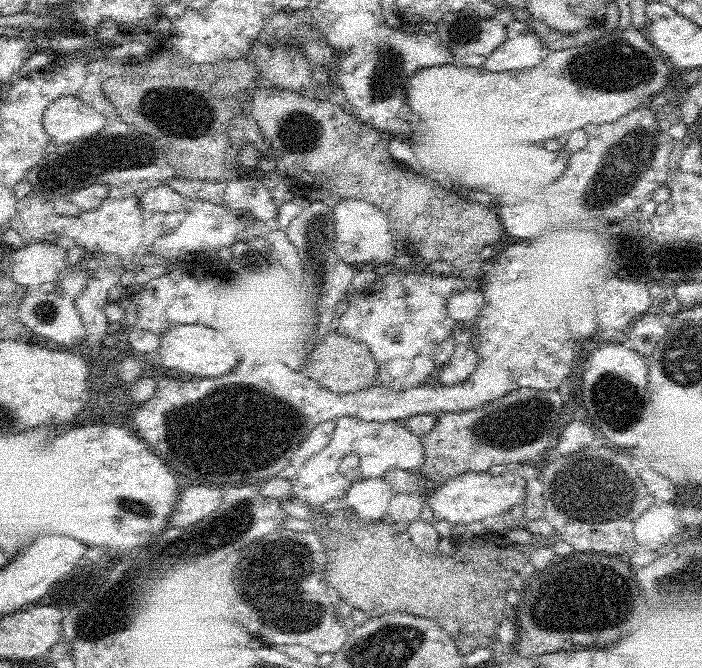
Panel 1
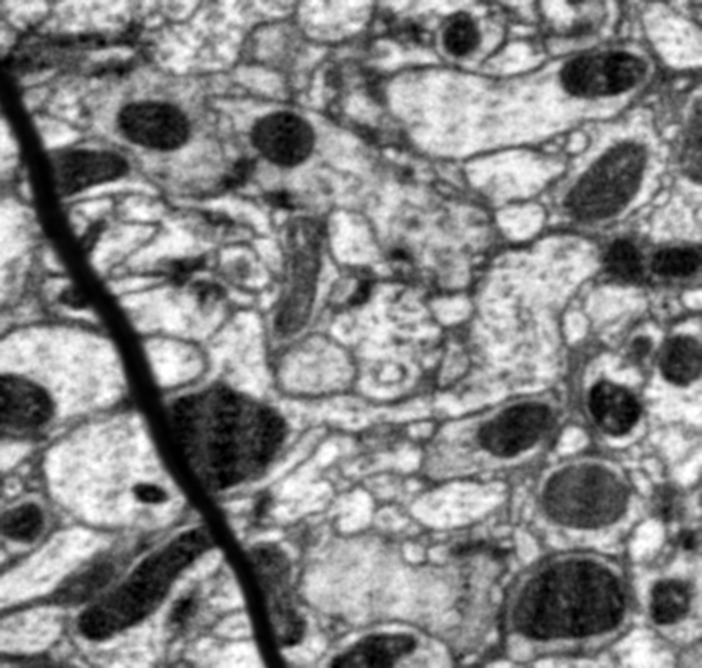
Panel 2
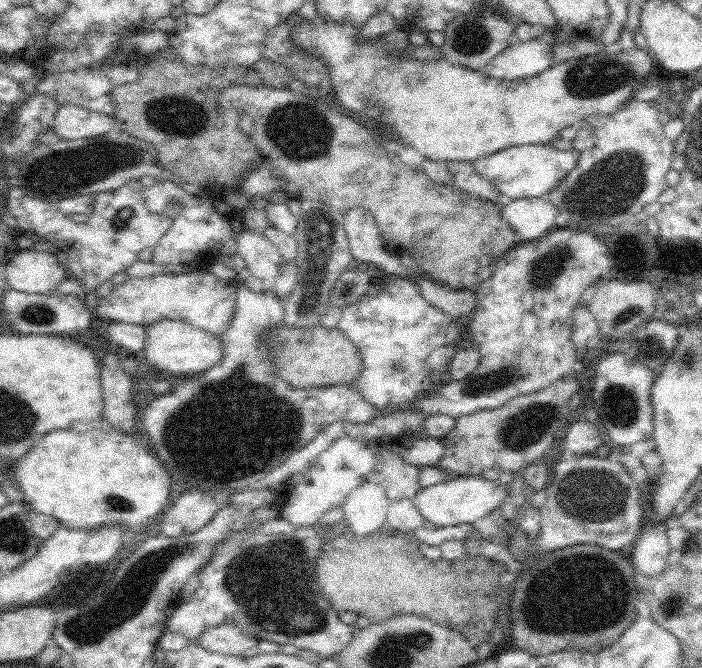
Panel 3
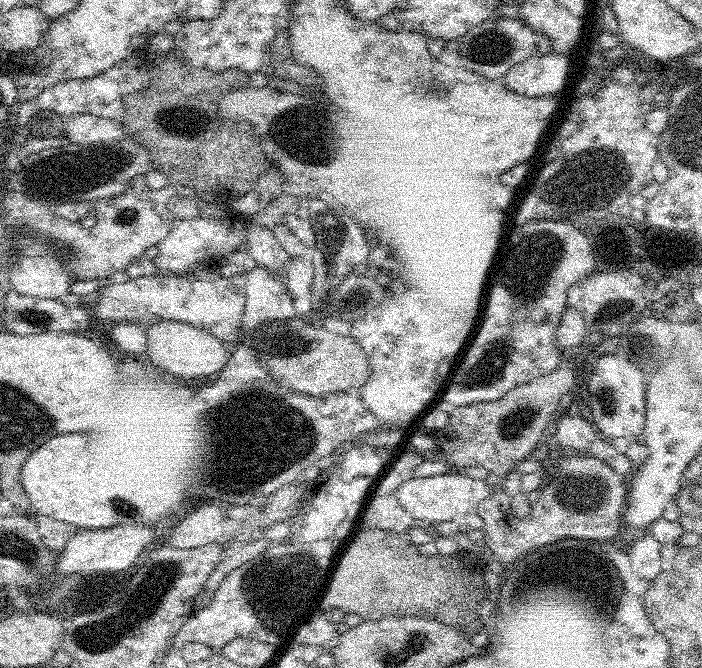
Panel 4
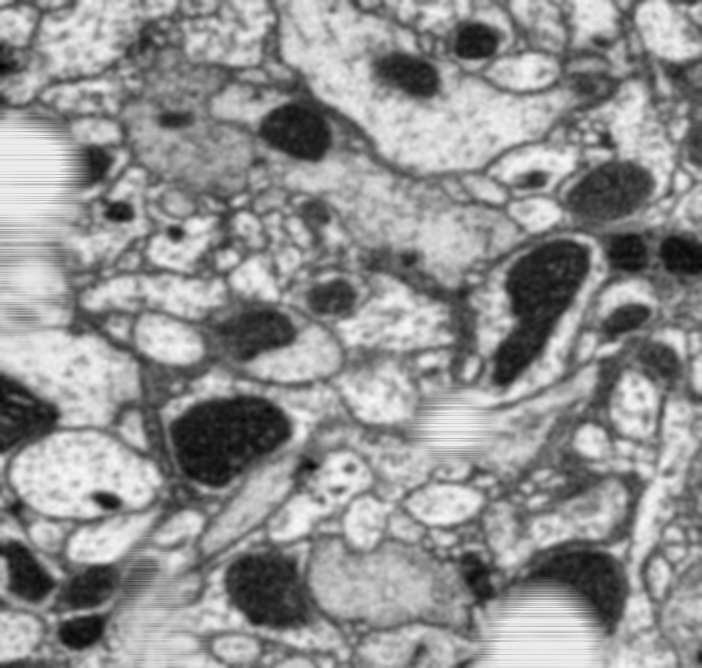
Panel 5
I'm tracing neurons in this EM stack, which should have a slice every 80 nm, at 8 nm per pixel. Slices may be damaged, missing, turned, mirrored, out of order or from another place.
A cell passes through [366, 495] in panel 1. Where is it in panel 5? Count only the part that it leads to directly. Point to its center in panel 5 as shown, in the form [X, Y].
[364, 526]

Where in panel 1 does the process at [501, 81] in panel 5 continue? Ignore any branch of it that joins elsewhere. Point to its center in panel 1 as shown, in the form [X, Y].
[521, 52]

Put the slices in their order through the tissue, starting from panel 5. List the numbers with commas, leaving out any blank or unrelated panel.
5, 4, 3, 2, 1

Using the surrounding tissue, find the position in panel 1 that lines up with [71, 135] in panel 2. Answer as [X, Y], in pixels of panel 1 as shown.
[98, 122]

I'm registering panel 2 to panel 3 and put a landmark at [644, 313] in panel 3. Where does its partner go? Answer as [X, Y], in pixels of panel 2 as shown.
[638, 316]

